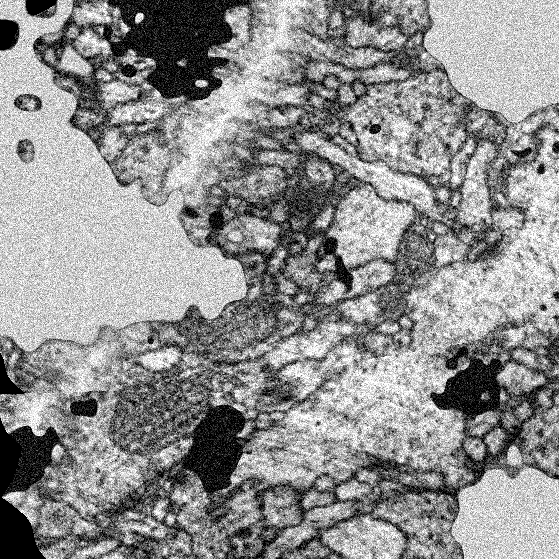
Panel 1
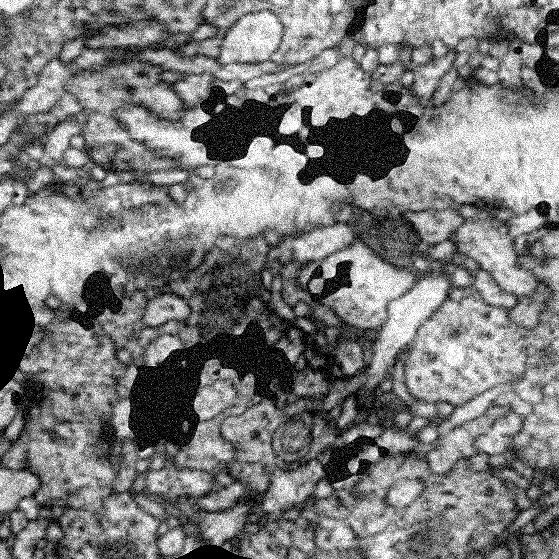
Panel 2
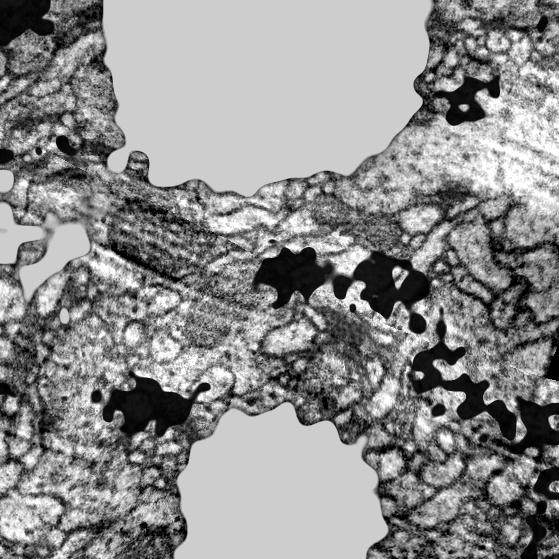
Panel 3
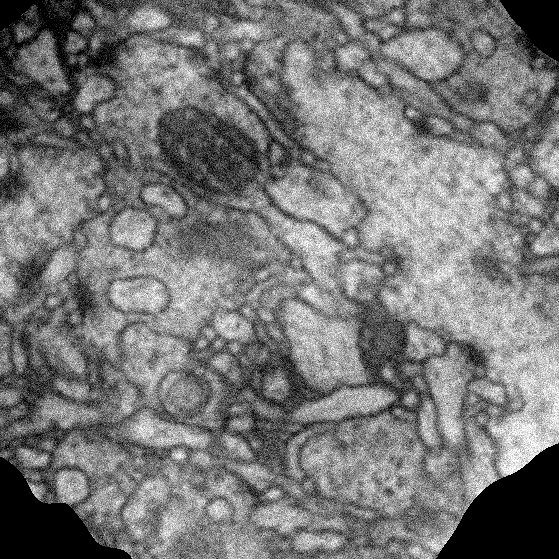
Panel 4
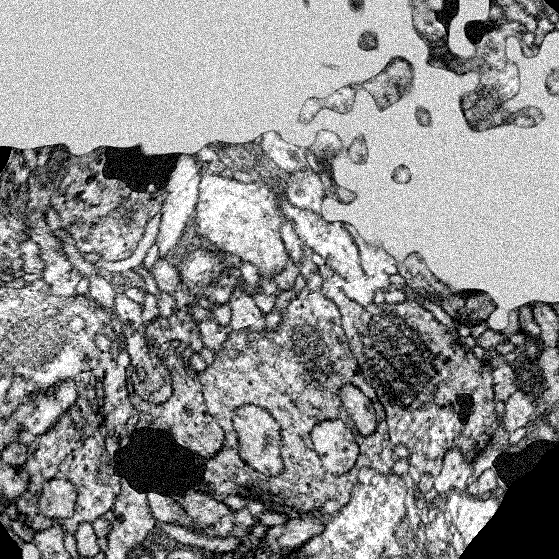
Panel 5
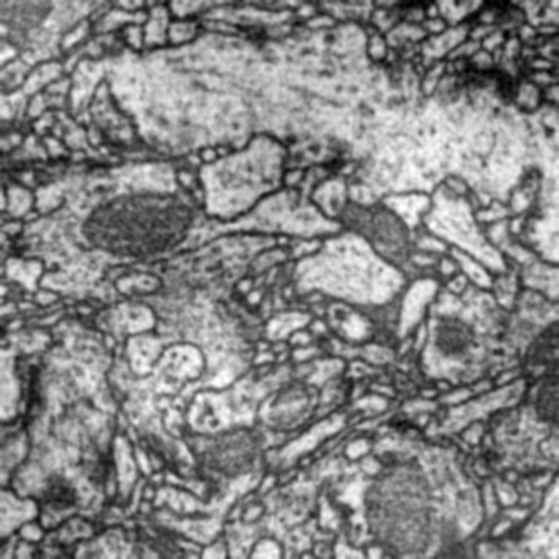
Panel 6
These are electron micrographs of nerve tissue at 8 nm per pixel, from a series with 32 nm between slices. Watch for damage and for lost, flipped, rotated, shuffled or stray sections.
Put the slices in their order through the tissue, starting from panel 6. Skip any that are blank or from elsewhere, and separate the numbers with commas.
6, 5, 4, 2, 1, 3

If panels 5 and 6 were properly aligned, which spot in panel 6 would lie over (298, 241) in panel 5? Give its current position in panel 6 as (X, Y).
(304, 239)

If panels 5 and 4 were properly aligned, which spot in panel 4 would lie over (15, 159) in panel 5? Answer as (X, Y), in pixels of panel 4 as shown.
(429, 558)

